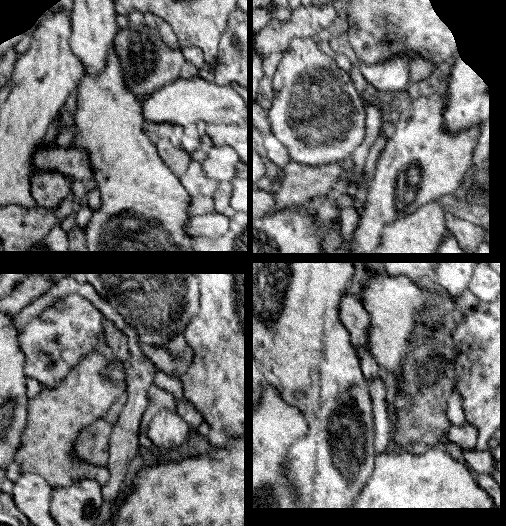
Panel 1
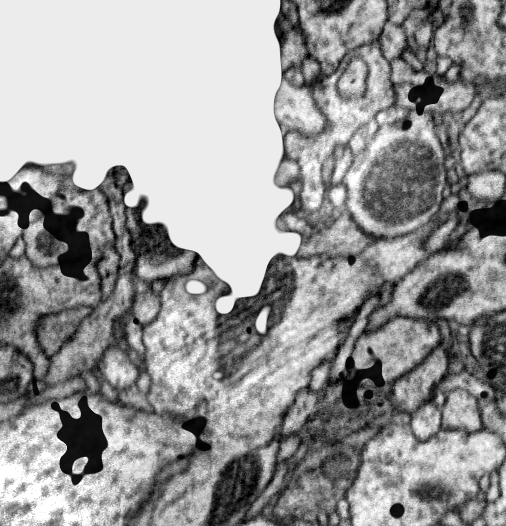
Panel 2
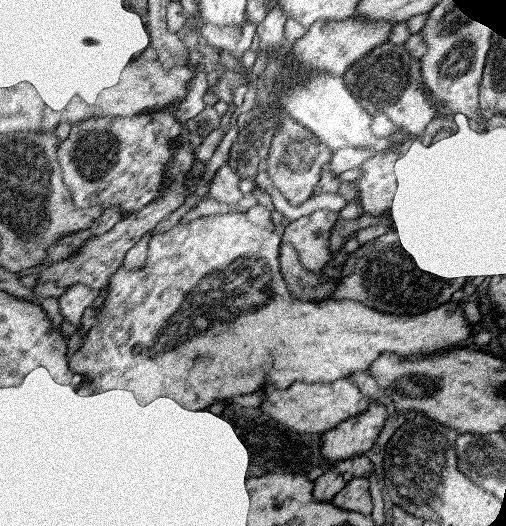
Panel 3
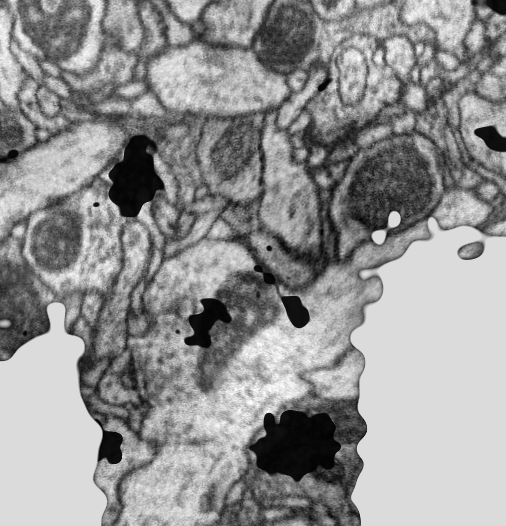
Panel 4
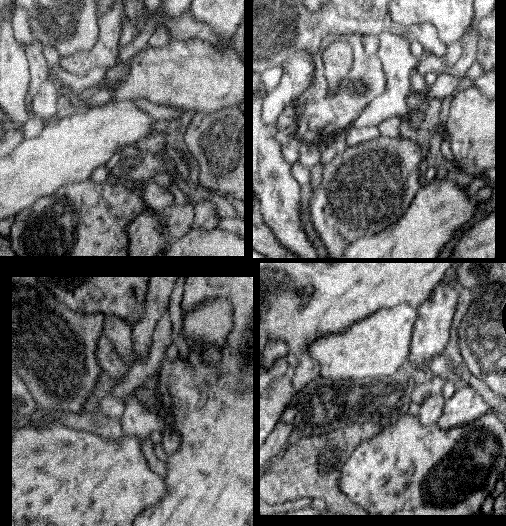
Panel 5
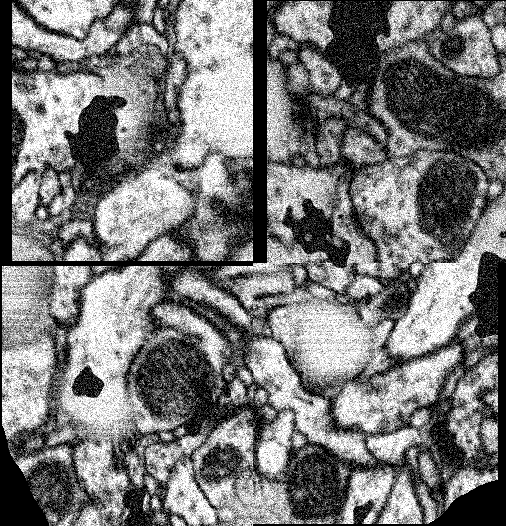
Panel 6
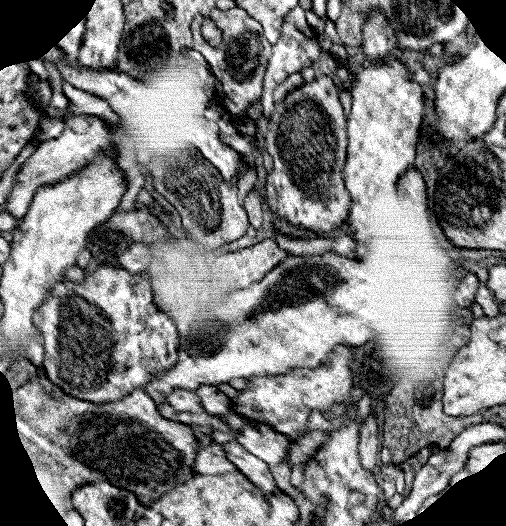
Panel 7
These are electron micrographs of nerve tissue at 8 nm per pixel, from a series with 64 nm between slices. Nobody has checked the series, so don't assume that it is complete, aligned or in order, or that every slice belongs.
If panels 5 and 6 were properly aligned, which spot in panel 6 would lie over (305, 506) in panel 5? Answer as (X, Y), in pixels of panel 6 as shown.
(116, 52)

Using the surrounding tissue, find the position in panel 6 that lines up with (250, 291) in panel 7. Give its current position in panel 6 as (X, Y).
(275, 250)

